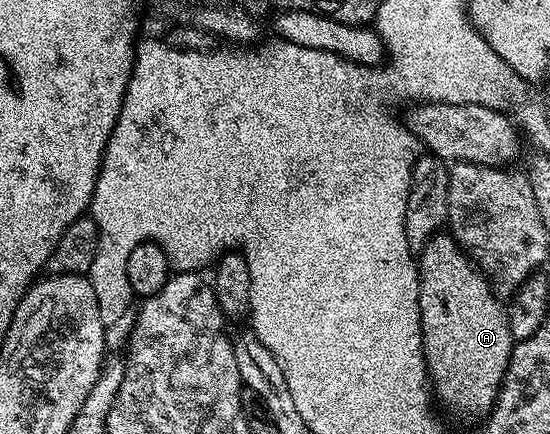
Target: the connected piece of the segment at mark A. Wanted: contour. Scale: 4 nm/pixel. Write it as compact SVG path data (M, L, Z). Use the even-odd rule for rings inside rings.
M440 231L436 233L433 239L429 239L423 248L418 250L417 264L419 267L419 306L421 307L421 335L423 336L423 354L425 355L425 363L427 364L427 376L430 384L433 386L434 396L447 409L452 409L459 417L480 417L486 418L491 412L491 408L495 406L495 400L499 398L499 388L503 382L505 371L509 367L509 359L511 358L511 346L513 338L509 331L509 323L507 322L507 311L504 302L500 300L494 289L491 288L490 280L482 269L478 268L474 261L464 253L450 232Z

